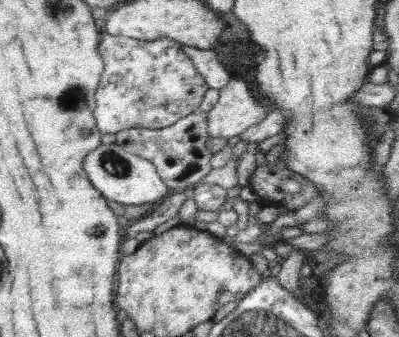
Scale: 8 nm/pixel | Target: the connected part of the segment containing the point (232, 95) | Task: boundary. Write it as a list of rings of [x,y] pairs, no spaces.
[[[230,78],[228,83],[219,89],[219,99],[208,111],[206,129],[210,137],[230,138],[244,133],[248,127],[260,123],[268,115],[268,107],[256,99],[250,85],[242,78]]]

